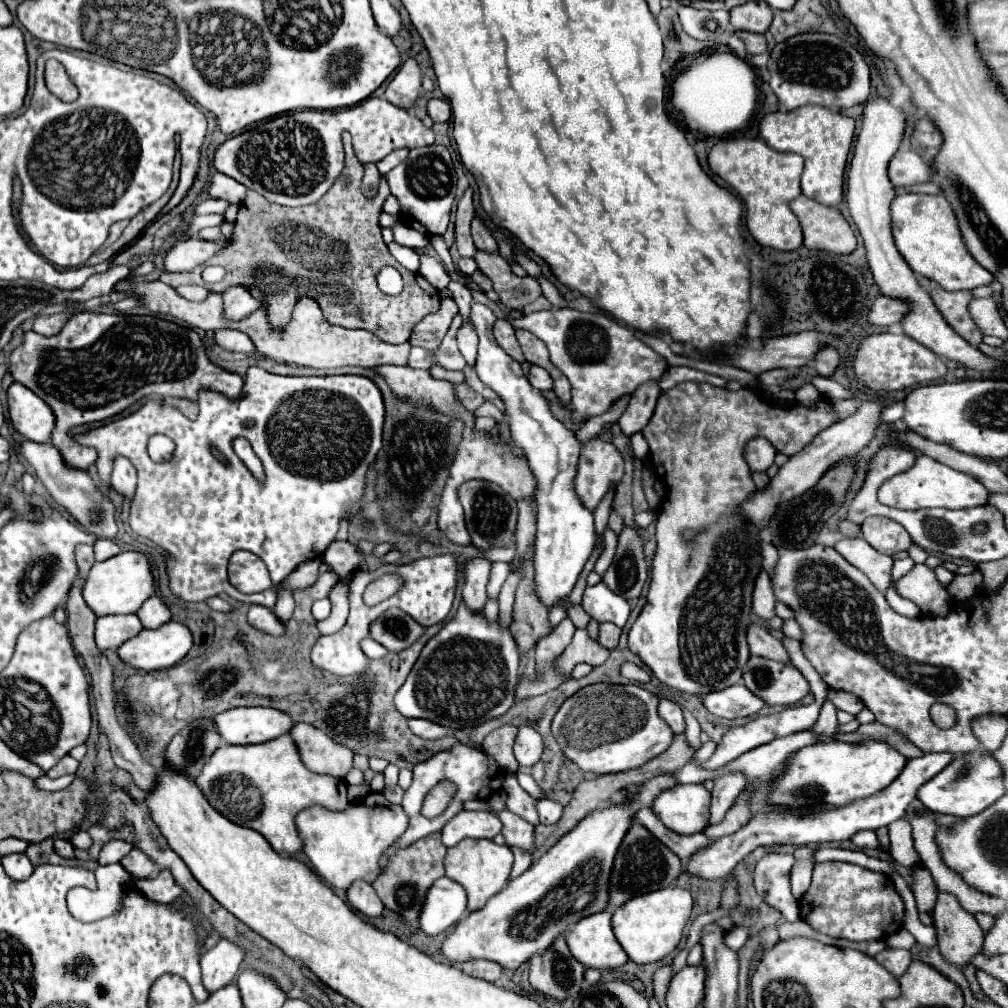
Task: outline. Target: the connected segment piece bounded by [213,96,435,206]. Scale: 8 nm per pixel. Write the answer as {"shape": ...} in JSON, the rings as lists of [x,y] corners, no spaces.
{"shape":[[[369,96],[361,104],[343,110],[301,110],[267,120],[261,126],[255,126],[221,144],[215,152],[213,166],[277,204],[313,204],[333,186],[335,178],[343,170],[345,154],[341,134],[345,130],[353,136],[355,154],[361,164],[379,162],[399,148],[411,150],[431,146],[435,140],[433,130],[425,128],[425,124],[413,112],[397,108],[385,98]]]}

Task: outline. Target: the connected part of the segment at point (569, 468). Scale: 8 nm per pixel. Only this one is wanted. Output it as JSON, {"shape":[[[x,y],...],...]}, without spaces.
{"shape":[[[473,302],[469,322],[479,336],[479,352],[475,370],[483,384],[487,384],[505,404],[505,420],[511,428],[513,444],[523,452],[529,462],[529,470],[537,482],[535,500],[539,506],[537,516],[537,540],[535,540],[535,582],[541,602],[551,608],[559,598],[569,596],[579,578],[585,562],[595,546],[593,514],[581,502],[575,492],[575,476],[579,464],[579,442],[561,420],[557,420],[549,408],[549,402],[541,392],[535,392],[525,378],[521,364],[511,360],[493,338],[495,314],[485,304]]]}

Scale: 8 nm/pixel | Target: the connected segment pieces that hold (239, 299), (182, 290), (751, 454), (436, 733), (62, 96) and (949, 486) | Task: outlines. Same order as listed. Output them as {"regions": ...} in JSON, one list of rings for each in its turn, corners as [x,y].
{"regions":[[[[231,286],[223,292],[223,304],[229,318],[241,318],[255,312],[261,306],[261,300],[257,300],[245,286]]],[[[179,286],[177,294],[189,302],[201,302],[209,292],[203,286]]],[[[755,438],[747,444],[745,460],[751,472],[767,472],[767,468],[773,464],[773,456],[775,456],[775,448],[767,440]]],[[[411,718],[409,720],[409,728],[413,734],[421,736],[421,738],[429,738],[429,740],[435,740],[435,738],[443,738],[449,730],[441,724],[435,724],[435,722],[429,722],[429,720],[423,720],[423,718]]],[[[47,60],[45,82],[47,82],[47,88],[51,90],[51,94],[55,94],[63,102],[73,102],[79,96],[75,84],[69,80],[63,64],[59,64],[57,60]]],[[[917,456],[915,464],[905,472],[895,474],[879,488],[879,502],[899,510],[919,510],[919,508],[971,508],[987,504],[987,488],[973,480],[971,476],[945,466],[931,456]]]]}

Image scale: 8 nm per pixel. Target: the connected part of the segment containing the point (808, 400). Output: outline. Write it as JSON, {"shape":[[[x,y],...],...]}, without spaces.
{"shape":[[[805,384],[805,386],[801,386],[795,394],[797,394],[797,402],[799,402],[799,404],[805,404],[805,406],[815,404],[817,398],[821,398],[819,390],[817,390],[813,384]]]}

